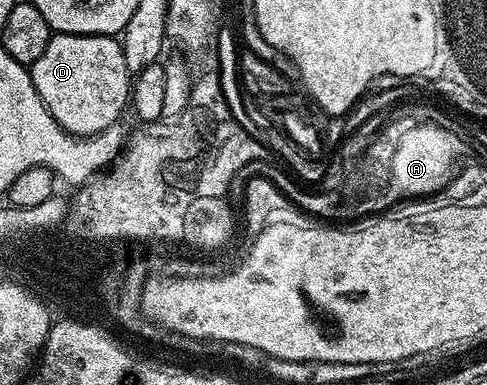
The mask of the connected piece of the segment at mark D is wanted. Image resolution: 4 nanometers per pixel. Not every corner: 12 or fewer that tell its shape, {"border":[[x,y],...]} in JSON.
{"border":[[53,33],[30,68],[50,116],[77,138],[130,102],[121,43]]}

